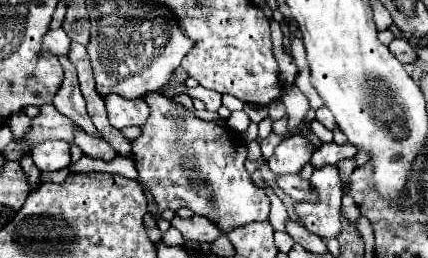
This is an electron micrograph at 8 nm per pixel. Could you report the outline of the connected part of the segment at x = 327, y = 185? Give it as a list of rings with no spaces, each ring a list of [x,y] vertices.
[[[321,166],[311,174],[311,186],[319,194],[319,202],[303,202],[295,206],[295,212],[303,226],[321,236],[321,238],[337,238],[341,232],[341,176],[337,166]]]

